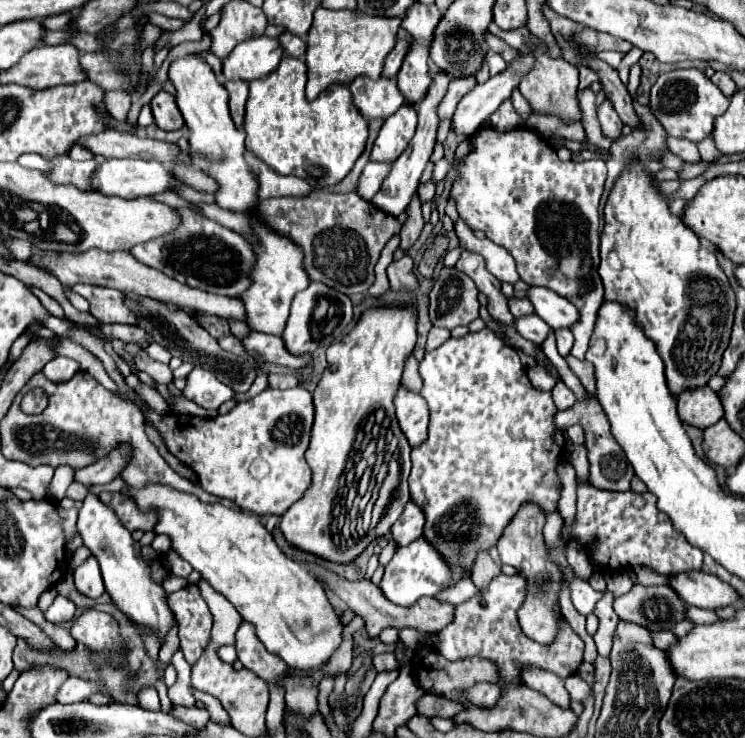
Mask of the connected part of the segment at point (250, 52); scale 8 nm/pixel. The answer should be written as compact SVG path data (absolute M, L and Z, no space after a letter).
M260 36L260 38L244 40L222 62L224 78L226 80L246 80L246 82L264 78L280 64L282 54L284 50L276 38Z

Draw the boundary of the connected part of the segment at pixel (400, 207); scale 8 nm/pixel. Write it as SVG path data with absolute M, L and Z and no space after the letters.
M442 72L434 78L434 84L430 86L426 98L420 102L418 106L418 128L416 128L416 134L412 138L412 142L408 144L408 148L402 152L402 156L392 164L392 170L390 174L386 176L386 180L382 182L382 188L376 192L376 196L372 198L372 204L378 206L380 210L384 210L386 214L392 214L392 216L400 216L408 204L412 202L412 196L416 194L416 188L418 188L418 182L420 182L420 176L430 160L430 154L434 150L434 140L436 140L436 130L438 130L438 116L436 116L436 104L442 100L442 96L446 94L446 88L448 88L448 76L444 76Z

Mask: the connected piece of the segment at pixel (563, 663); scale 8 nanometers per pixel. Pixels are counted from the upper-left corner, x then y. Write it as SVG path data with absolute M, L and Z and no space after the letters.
M496 576L486 588L478 590L470 600L454 606L454 618L444 630L440 630L438 652L448 660L460 660L468 656L482 656L500 666L504 682L520 682L520 666L538 666L552 670L560 678L568 678L582 664L584 642L574 630L562 620L562 628L550 646L540 646L524 636L518 626L516 610L524 600L526 580L522 576Z

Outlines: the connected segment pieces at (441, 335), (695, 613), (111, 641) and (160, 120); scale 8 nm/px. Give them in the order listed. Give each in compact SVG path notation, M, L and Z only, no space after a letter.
M434 328L428 332L428 342L426 342L426 352L432 352L436 350L438 346L444 344L444 340L450 338L450 332L448 330L442 330L442 328Z
M690 606L688 614L686 614L686 620L694 622L694 624L712 624L712 622L718 620L718 616L714 614L714 610L700 610L700 608Z
M94 608L84 610L72 624L70 634L76 642L84 642L94 650L114 650L120 646L118 638L118 622Z
M160 90L154 100L150 102L150 108L152 108L152 114L154 114L154 122L160 130L180 130L184 126L184 118L176 106L176 100L172 94Z

